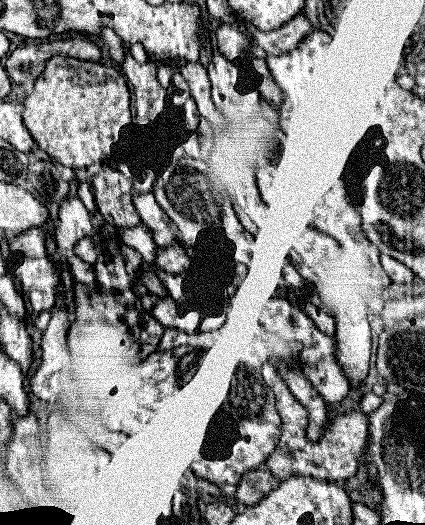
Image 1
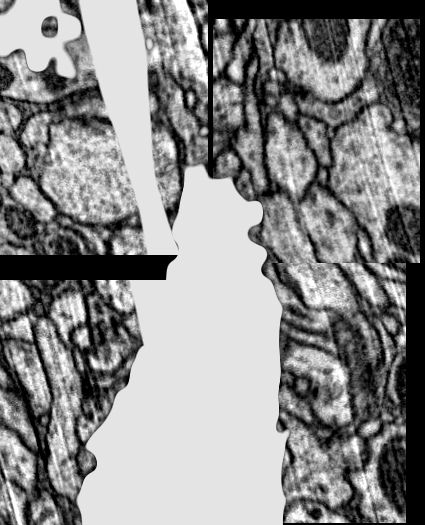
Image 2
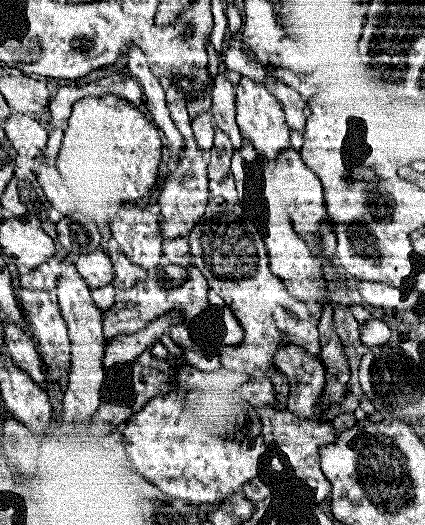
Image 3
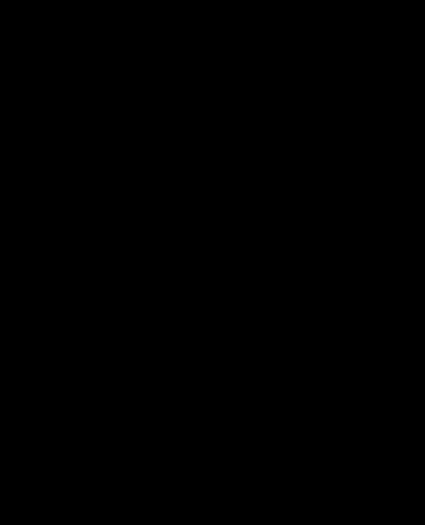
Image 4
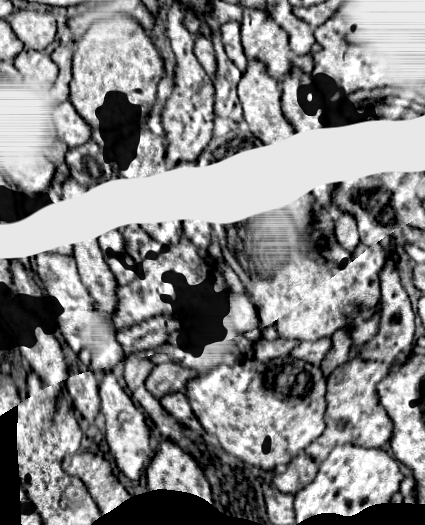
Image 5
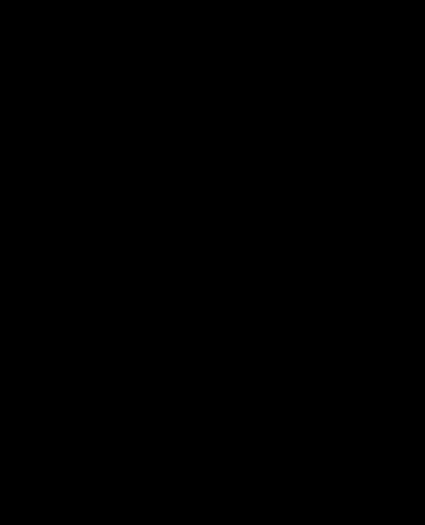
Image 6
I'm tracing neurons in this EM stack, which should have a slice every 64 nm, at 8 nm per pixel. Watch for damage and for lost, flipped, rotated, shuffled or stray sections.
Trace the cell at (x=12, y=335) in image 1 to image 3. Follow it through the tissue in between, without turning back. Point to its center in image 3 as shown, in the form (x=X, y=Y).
(x=19, y=346)

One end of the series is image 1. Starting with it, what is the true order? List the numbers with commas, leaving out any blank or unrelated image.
1, 2, 3, 5

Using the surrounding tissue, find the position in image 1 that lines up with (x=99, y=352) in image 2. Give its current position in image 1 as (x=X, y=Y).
(x=105, y=266)

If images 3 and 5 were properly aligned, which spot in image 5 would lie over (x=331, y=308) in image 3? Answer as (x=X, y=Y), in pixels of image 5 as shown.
(x=391, y=256)

